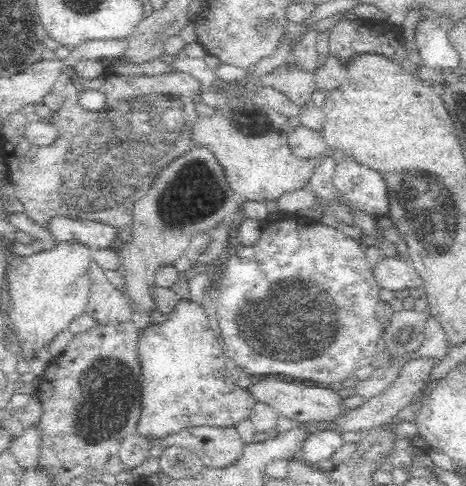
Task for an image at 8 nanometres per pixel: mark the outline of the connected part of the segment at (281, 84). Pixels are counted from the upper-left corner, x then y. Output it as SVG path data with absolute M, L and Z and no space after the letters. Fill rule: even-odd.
M278 67L274 72L268 73L263 76L261 79L247 79L244 83L238 83L246 85L248 87L257 87L257 86L269 86L278 90L282 94L286 95L292 103L295 103L300 109L306 108L306 106L311 104L311 97L314 93L314 88L312 85L313 74L303 74L299 72L296 67L292 72L287 72L285 68Z

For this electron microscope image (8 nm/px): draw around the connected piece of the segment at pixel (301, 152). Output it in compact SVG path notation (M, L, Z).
M301 124L289 133L288 145L292 157L296 157L298 161L309 161L325 156L328 148L321 134L309 132Z

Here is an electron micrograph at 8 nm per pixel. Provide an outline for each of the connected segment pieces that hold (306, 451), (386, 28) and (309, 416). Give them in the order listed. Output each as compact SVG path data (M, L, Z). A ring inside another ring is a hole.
M312 430L306 434L299 451L299 458L316 467L320 460L330 457L344 446L341 433L332 430Z
M344 16L339 22L330 26L326 33L328 33L328 36L326 36L326 39L328 39L328 55L332 55L332 58L336 59L336 62L342 66L345 66L346 62L356 55L376 53L396 62L408 74L416 74L418 70L426 67L415 41L409 39L404 29L396 24L392 24L387 19L354 19Z
M262 378L254 380L250 388L251 394L258 402L272 407L278 417L302 423L336 423L343 419L352 409L344 404L344 398L328 386L305 383L301 381L284 380L282 378Z

